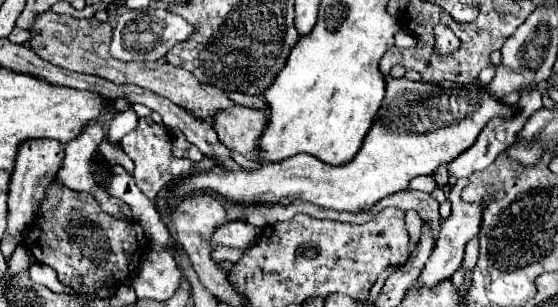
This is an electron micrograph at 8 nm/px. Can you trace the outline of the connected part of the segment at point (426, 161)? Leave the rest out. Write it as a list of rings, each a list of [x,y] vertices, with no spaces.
[[[387,77],[387,93],[383,105],[357,155],[345,165],[327,165],[313,155],[293,155],[281,163],[265,163],[251,171],[199,171],[171,185],[173,197],[193,191],[205,191],[223,197],[241,207],[255,205],[289,205],[293,201],[309,201],[325,209],[347,213],[369,213],[379,201],[407,191],[413,177],[433,175],[441,165],[449,165],[459,153],[475,143],[483,127],[495,119],[511,119],[515,107],[487,93],[487,87],[471,85],[433,85],[425,81],[407,81],[405,77]]]

